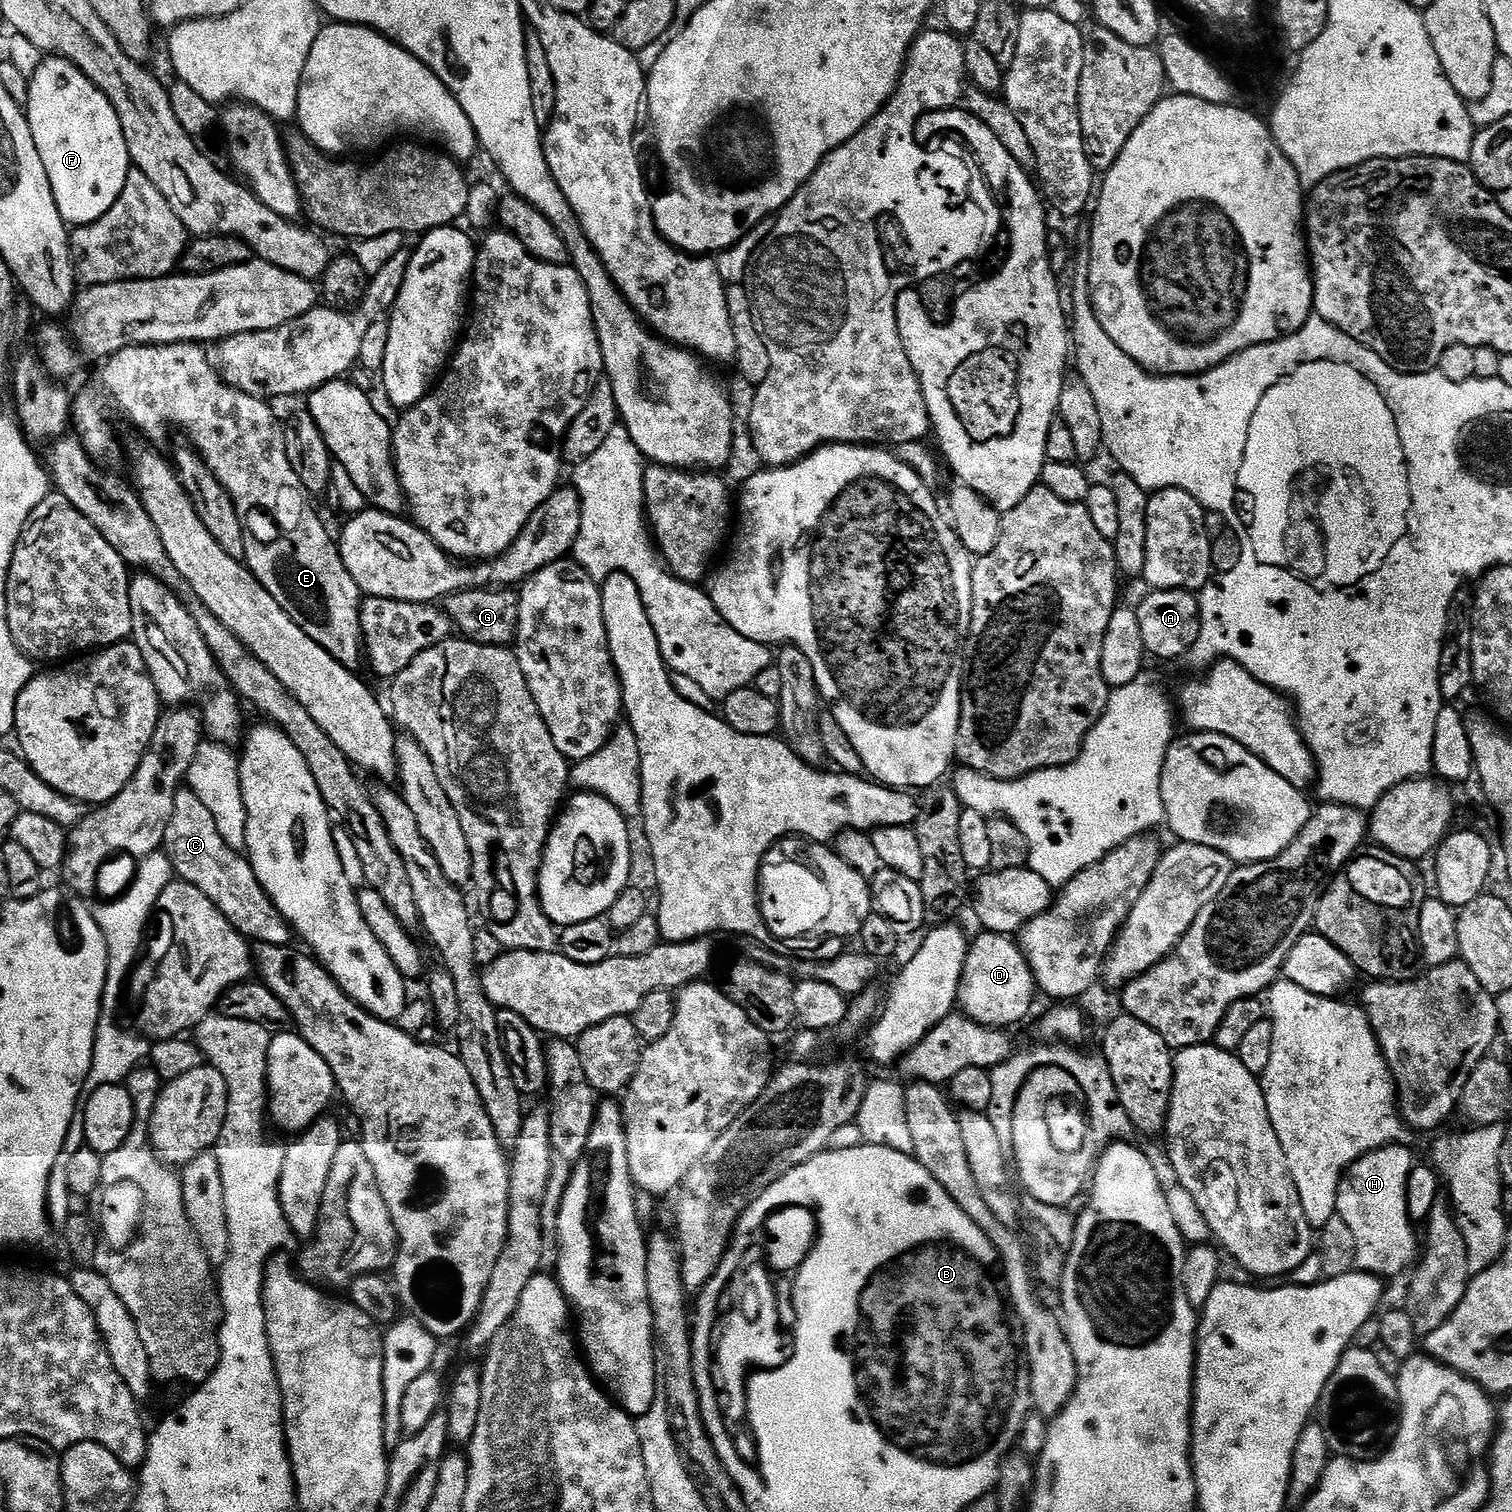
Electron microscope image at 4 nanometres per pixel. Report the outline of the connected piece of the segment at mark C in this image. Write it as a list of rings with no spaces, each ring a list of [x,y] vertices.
[[[181,787],[174,798],[162,845],[163,855],[174,865],[175,875],[187,884],[198,886],[249,941],[287,945],[291,941],[288,939],[294,936],[292,929],[265,895],[252,865],[232,847],[218,830],[212,809],[205,806],[203,795],[191,787]]]

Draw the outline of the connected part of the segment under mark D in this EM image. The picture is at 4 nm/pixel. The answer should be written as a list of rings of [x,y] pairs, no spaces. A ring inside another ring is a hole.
[[[987,930],[968,945],[966,962],[956,995],[958,1008],[969,1020],[987,1028],[1011,1029],[1011,1024],[1024,1020],[1038,997],[1032,968],[1024,959],[1019,943],[1011,935]]]

